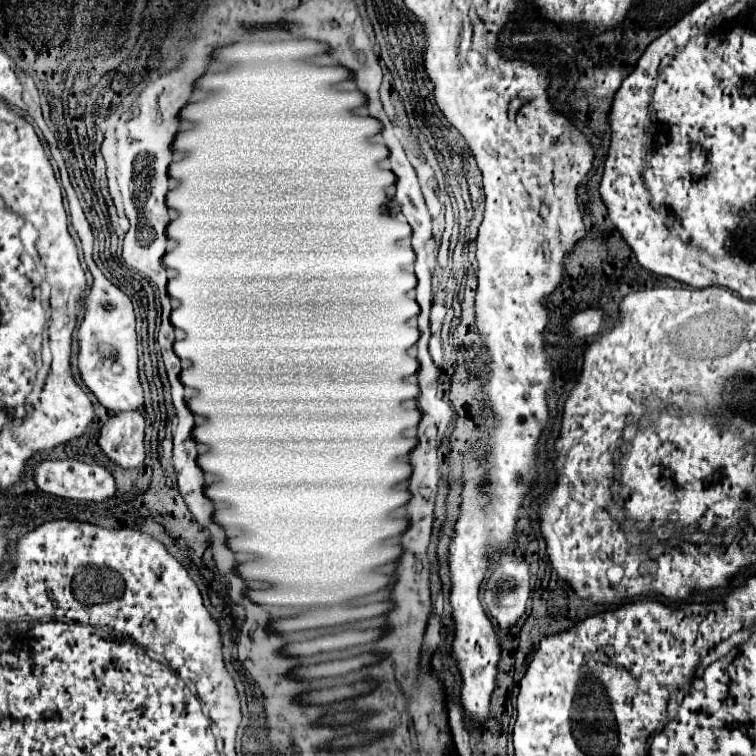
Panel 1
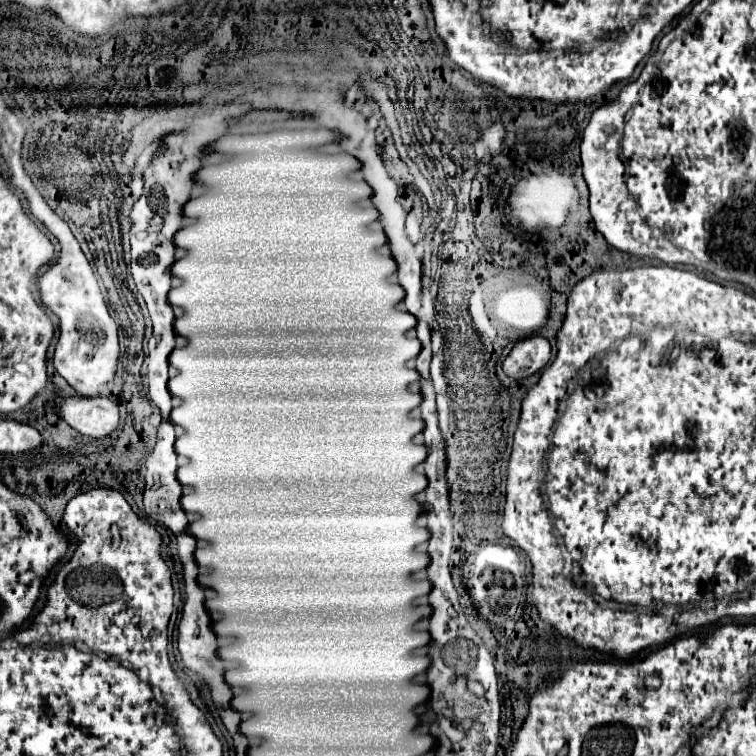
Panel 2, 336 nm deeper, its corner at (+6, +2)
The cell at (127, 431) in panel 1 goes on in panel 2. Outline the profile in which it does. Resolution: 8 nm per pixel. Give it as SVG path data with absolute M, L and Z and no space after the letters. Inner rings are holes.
M67 397L63 419L85 437L105 439L119 427L119 405L107 397Z

